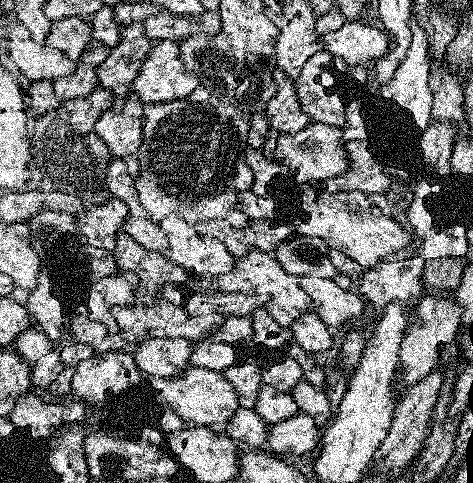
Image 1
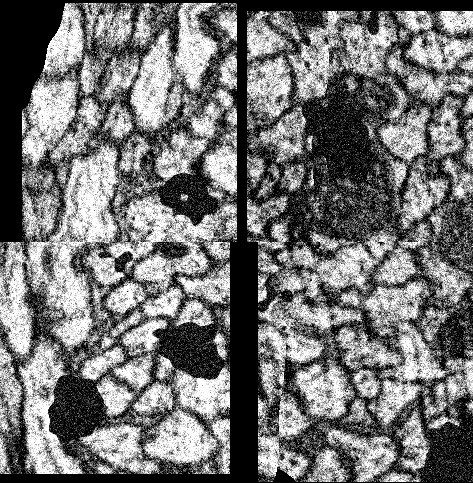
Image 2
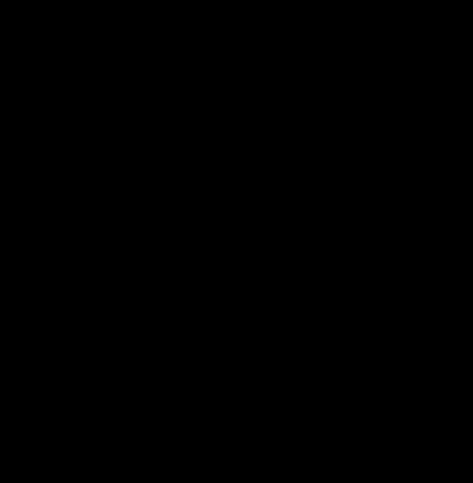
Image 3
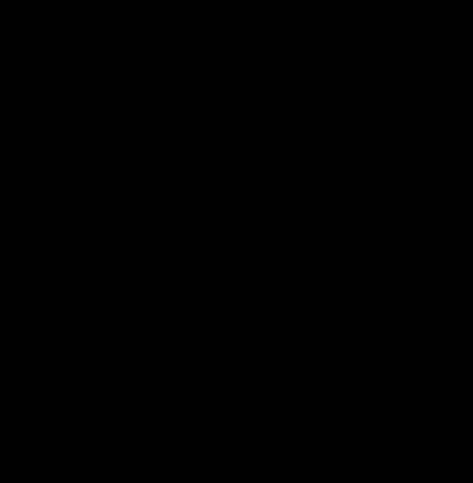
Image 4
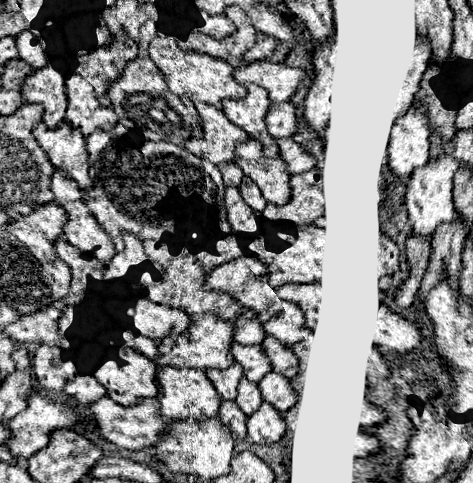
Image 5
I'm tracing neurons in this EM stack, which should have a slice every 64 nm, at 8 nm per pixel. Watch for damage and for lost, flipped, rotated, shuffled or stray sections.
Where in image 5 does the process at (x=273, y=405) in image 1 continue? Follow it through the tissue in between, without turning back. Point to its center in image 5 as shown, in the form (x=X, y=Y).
(x=248, y=399)

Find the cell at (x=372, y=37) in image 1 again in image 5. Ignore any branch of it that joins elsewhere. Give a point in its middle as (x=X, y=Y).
(x=278, y=80)

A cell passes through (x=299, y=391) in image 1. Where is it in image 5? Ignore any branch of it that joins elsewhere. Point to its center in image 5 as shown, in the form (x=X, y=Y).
(x=274, y=389)

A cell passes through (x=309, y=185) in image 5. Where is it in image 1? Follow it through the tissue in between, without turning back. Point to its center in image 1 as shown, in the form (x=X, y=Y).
(x=363, y=176)

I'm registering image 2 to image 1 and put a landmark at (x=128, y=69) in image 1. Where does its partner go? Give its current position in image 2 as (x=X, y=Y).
(x=431, y=141)

